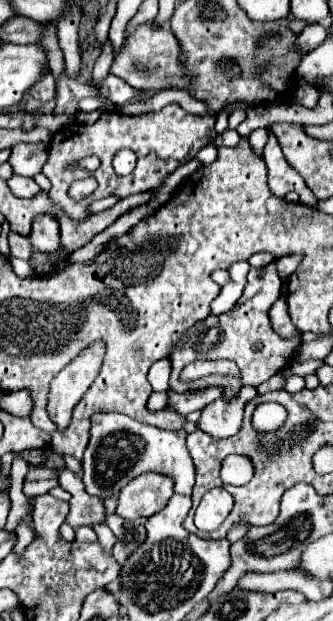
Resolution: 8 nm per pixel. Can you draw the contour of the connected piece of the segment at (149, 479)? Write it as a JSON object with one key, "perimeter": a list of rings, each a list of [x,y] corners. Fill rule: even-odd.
{"perimeter":[[[143,473],[121,489],[115,513],[129,521],[151,517],[167,505],[171,495],[173,479],[159,473]]]}

